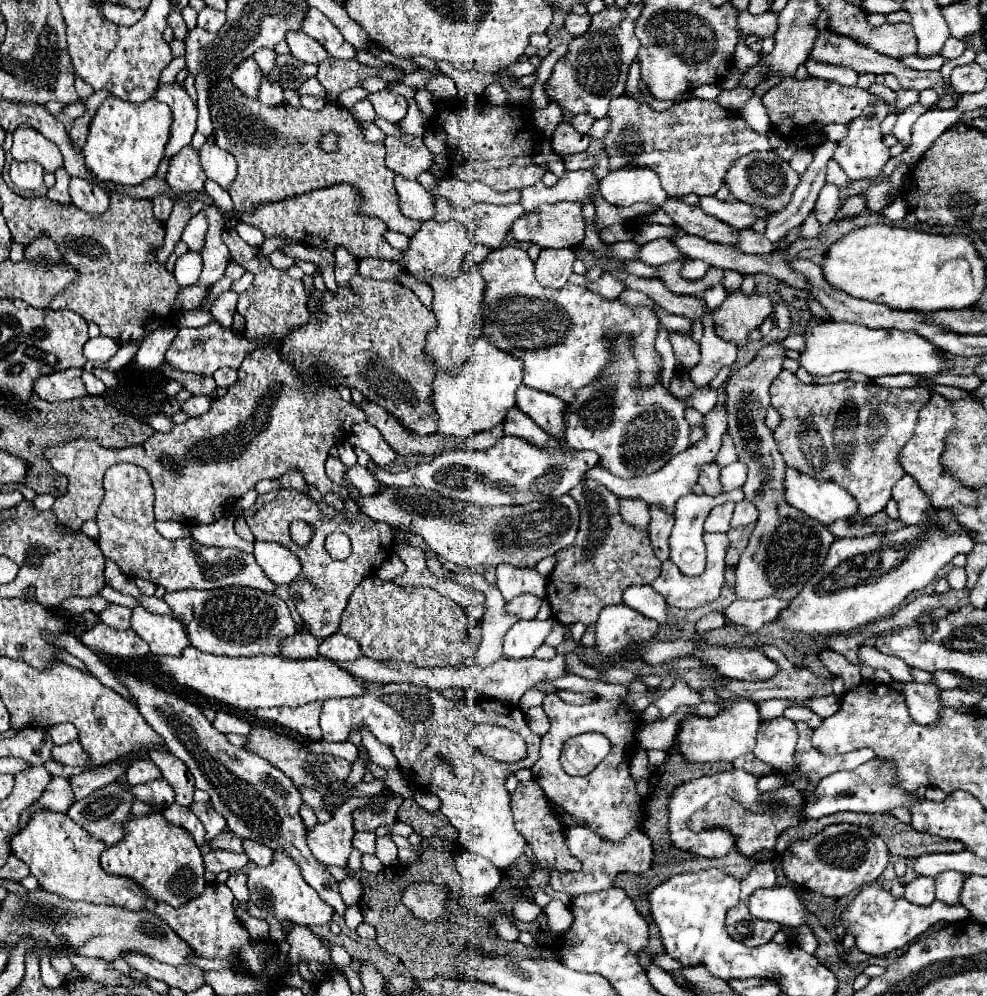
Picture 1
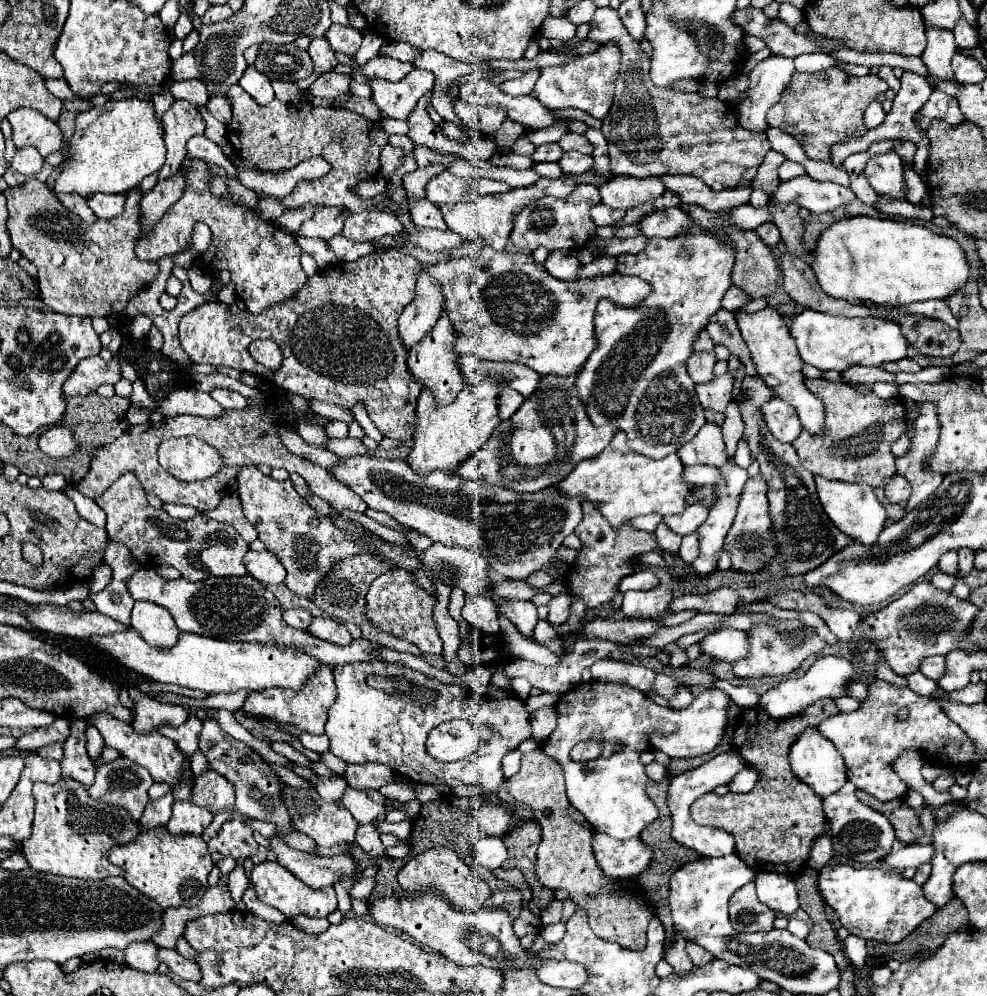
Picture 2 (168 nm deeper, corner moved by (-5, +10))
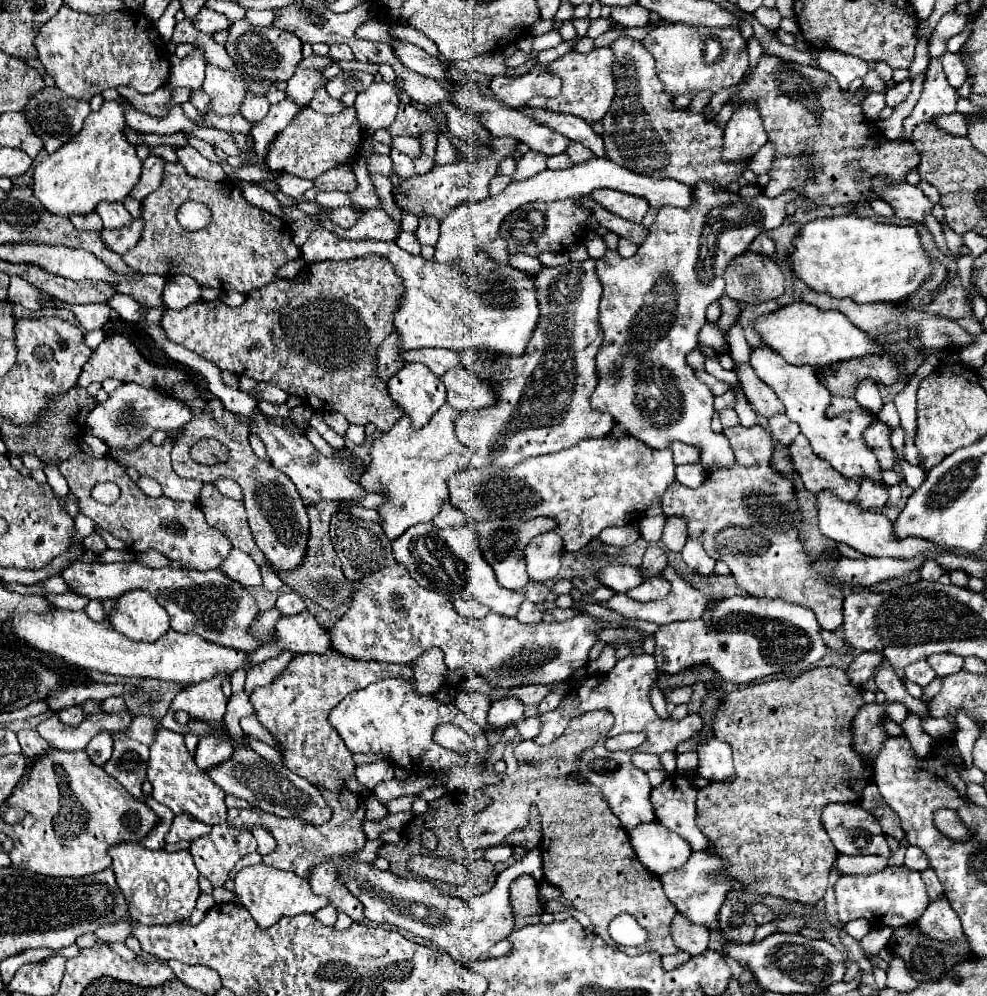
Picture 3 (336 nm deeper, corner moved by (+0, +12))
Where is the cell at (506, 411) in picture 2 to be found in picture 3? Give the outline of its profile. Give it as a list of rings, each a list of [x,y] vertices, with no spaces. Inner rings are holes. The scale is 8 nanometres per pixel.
[[[455,368],[443,376],[447,384],[447,404],[459,410],[479,410],[497,404],[497,392],[487,380],[477,380],[467,368]]]

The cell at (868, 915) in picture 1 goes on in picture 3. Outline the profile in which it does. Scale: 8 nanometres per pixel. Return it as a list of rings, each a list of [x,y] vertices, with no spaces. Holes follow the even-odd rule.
[[[887,866],[881,872],[869,876],[839,876],[835,882],[837,914],[843,924],[851,920],[867,920],[871,926],[907,926],[919,920],[929,904],[927,890],[923,888],[921,874],[905,866]]]

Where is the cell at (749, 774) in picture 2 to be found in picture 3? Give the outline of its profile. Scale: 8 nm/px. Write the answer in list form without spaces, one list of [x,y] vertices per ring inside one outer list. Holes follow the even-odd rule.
[[[709,740],[697,746],[699,768],[697,772],[711,782],[731,782],[735,778],[735,768],[731,752],[725,752],[725,742]]]

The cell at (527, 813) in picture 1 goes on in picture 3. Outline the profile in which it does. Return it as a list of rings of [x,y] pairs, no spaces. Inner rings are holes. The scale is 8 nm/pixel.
[[[591,710],[575,716],[567,724],[563,736],[549,746],[523,740],[515,748],[519,766],[503,780],[527,798],[527,802],[533,802],[539,808],[543,822],[543,840],[539,846],[543,858],[543,878],[557,886],[573,908],[579,908],[589,916],[593,932],[607,944],[615,946],[607,934],[607,926],[617,914],[627,912],[649,932],[649,942],[645,946],[625,948],[629,956],[643,954],[648,949],[659,952],[661,956],[675,954],[679,952],[671,938],[675,906],[667,900],[659,876],[639,864],[627,834],[619,828],[619,820],[615,820],[607,804],[603,804],[603,796],[599,796],[593,788],[581,788],[573,780],[575,756],[585,748],[591,748],[601,736],[607,736],[611,726],[613,716],[607,710]]]

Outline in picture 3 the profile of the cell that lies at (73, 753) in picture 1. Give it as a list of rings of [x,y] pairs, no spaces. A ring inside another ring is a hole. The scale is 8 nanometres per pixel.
[[[21,730],[17,732],[17,738],[21,744],[21,752],[27,758],[39,758],[51,748],[51,744],[47,744],[47,740],[43,740],[35,730]]]

